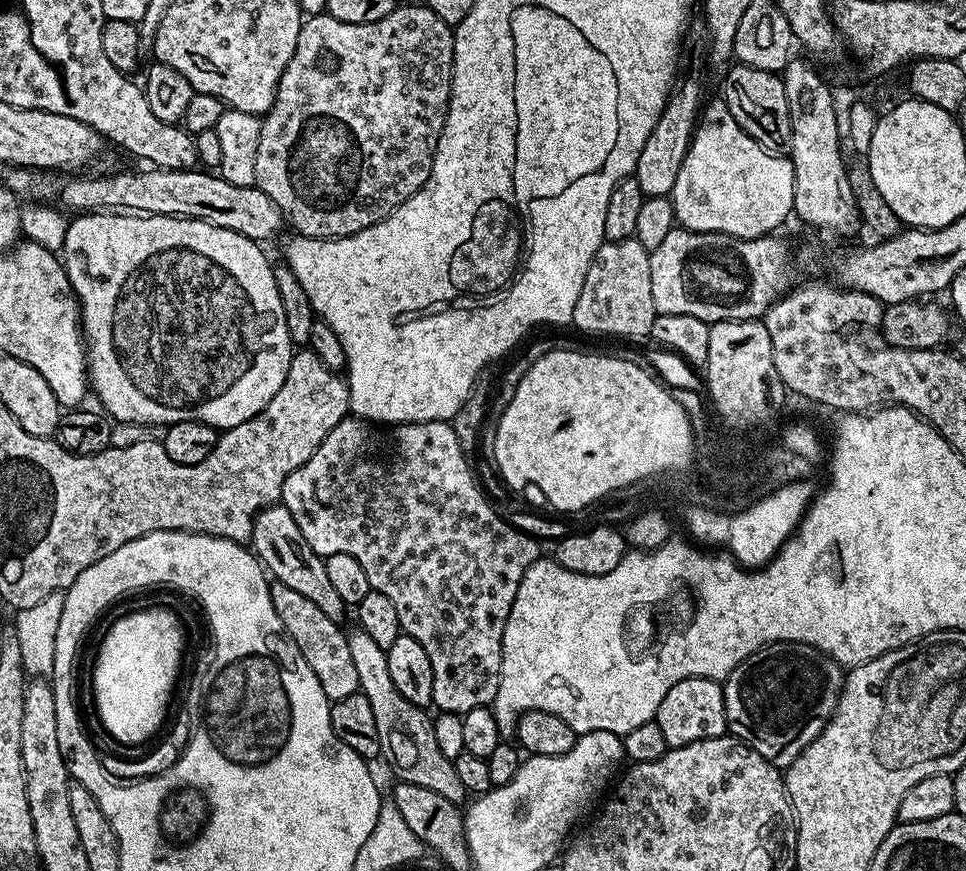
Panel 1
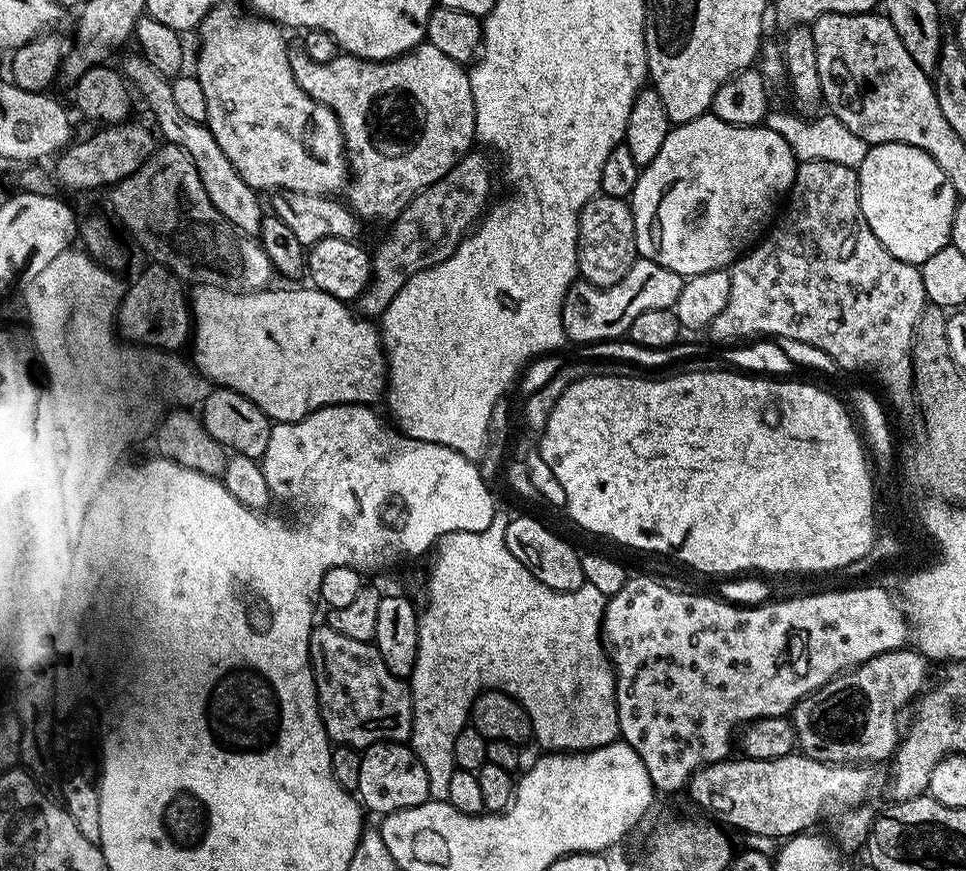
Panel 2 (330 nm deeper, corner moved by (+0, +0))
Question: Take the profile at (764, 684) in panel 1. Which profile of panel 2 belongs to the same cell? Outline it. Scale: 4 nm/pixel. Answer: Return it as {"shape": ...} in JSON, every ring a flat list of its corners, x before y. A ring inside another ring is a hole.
{"shape":[[905,646,896,648,892,652,878,654,865,664,859,664,846,672,839,672,830,682,823,684,817,692,812,692,793,706,790,721,796,735,796,748,803,755,827,764,860,764,884,759,887,761,893,755,898,743,896,715,907,706,908,699,910,704,913,697,929,683,928,667,930,664,925,657,911,647]]}

